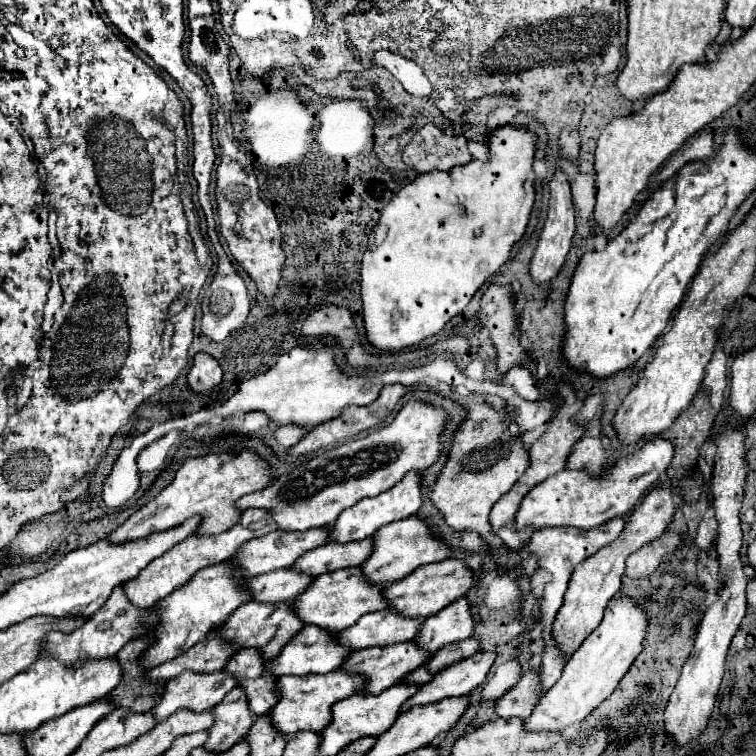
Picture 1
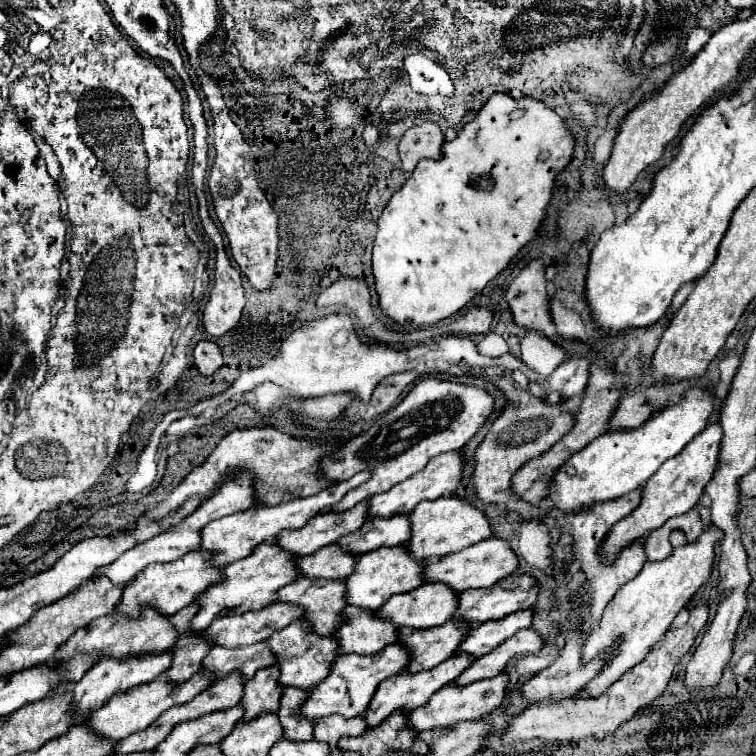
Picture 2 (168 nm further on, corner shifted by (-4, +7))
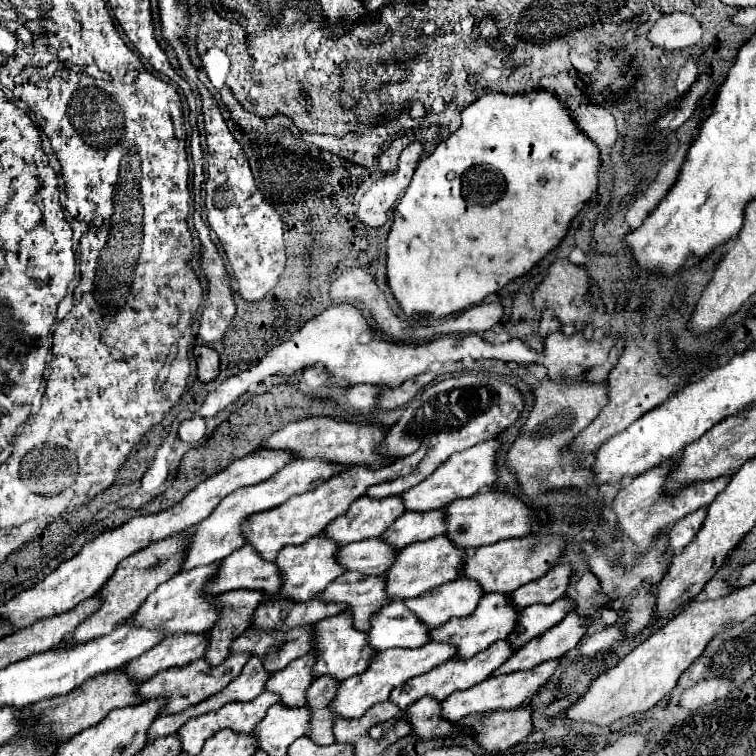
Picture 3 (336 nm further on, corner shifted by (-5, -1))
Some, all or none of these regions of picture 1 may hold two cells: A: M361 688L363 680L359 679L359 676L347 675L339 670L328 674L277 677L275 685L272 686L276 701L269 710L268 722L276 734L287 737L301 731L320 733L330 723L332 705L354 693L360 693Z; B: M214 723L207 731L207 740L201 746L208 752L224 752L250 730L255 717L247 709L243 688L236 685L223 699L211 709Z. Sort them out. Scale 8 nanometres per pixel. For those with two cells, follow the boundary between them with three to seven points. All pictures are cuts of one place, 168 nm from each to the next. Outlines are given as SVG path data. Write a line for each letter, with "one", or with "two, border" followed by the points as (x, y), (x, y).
A: one
B: one

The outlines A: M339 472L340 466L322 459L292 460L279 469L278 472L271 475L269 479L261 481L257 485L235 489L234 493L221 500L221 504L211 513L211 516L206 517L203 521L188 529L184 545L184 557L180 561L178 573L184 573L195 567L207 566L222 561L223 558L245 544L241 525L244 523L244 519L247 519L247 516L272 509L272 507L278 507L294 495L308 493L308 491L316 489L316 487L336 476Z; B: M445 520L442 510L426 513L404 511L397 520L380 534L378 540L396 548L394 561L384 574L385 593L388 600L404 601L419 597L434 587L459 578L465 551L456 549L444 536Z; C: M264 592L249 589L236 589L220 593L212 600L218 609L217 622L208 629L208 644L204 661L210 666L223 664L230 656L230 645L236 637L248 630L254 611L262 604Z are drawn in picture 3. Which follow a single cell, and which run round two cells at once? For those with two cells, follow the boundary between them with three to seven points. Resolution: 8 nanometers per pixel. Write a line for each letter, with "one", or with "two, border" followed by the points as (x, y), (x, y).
A: one
B: two, border (443, 535), (440, 534), (426, 540), (412, 542), (398, 550)
C: one

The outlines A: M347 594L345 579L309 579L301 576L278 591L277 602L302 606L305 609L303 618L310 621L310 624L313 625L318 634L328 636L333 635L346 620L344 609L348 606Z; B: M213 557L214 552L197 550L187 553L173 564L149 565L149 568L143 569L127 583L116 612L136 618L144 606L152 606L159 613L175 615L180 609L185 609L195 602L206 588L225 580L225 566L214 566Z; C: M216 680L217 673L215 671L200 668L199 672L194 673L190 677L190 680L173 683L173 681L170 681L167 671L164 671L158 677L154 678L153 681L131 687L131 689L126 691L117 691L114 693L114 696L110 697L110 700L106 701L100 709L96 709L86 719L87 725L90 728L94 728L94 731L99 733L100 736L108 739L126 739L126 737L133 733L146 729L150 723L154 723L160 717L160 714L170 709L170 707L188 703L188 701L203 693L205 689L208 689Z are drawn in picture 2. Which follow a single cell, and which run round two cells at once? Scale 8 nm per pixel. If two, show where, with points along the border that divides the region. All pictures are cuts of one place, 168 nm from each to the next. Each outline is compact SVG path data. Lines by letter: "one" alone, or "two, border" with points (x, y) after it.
A: one
B: one
C: one

